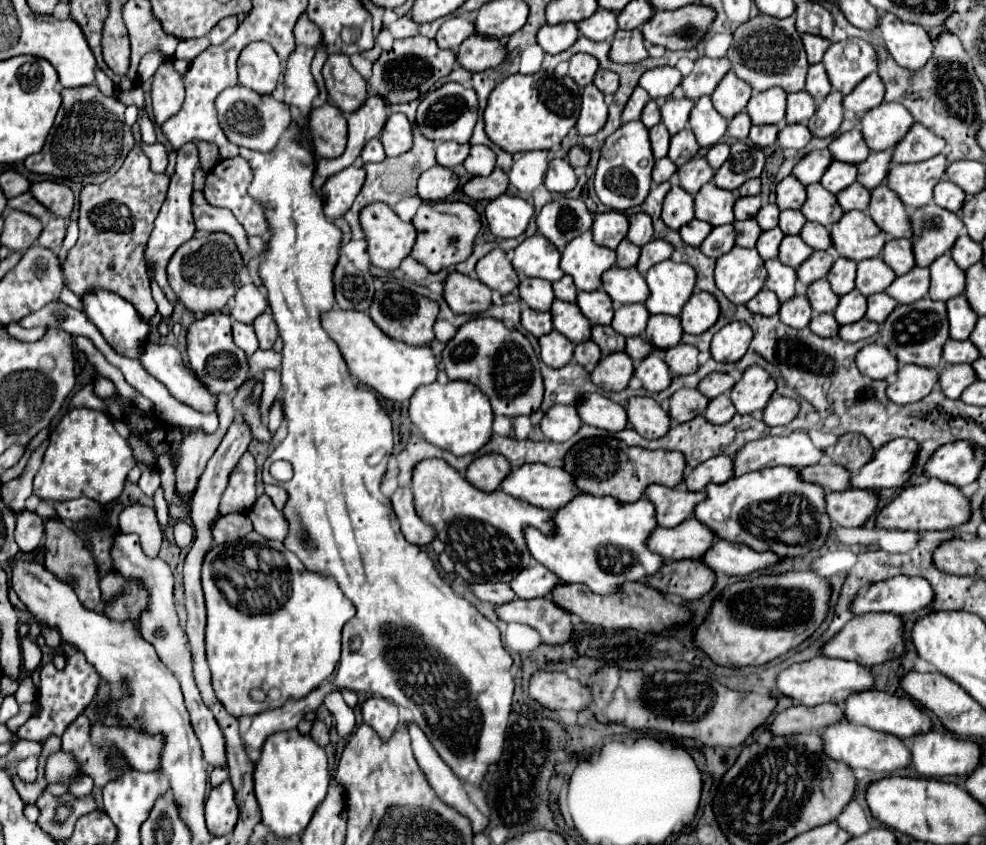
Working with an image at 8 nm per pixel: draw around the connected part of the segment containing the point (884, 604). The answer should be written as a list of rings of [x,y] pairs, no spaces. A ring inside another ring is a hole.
[[[892,577],[864,589],[856,595],[852,611],[856,615],[870,611],[892,611],[892,613],[916,613],[926,609],[934,601],[934,589],[924,577]]]

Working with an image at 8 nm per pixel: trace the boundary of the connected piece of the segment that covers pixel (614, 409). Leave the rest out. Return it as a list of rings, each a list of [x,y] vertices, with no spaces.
[[[598,393],[588,395],[578,405],[578,413],[586,425],[594,425],[594,427],[610,431],[610,433],[618,433],[628,427],[626,409]]]

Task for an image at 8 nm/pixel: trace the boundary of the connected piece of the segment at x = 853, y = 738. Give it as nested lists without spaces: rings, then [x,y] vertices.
[[[840,721],[840,723],[830,725],[822,733],[822,739],[824,739],[824,753],[836,761],[844,761],[850,767],[864,767],[878,773],[892,773],[892,771],[906,769],[912,765],[912,753],[908,745],[890,733],[882,733],[882,731],[862,727],[862,725]]]

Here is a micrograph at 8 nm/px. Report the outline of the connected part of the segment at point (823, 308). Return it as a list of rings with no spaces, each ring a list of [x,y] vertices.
[[[820,279],[820,281],[814,281],[810,287],[808,287],[808,299],[810,299],[810,305],[814,309],[814,313],[828,313],[828,311],[834,311],[840,297],[830,289],[830,283],[826,279]]]

